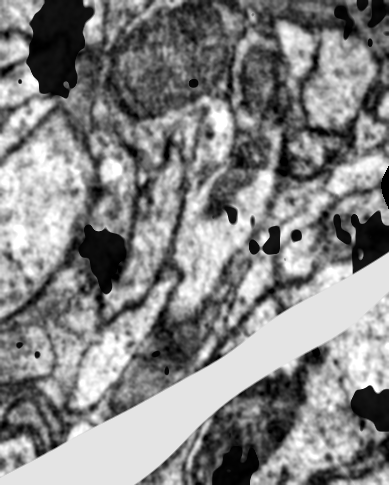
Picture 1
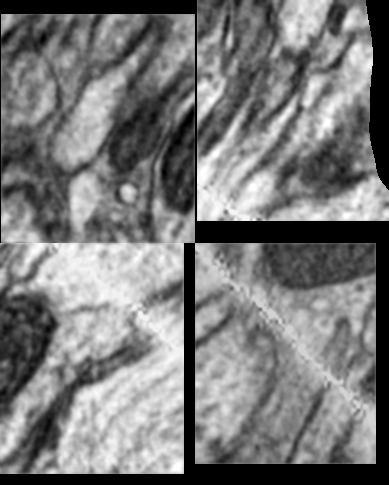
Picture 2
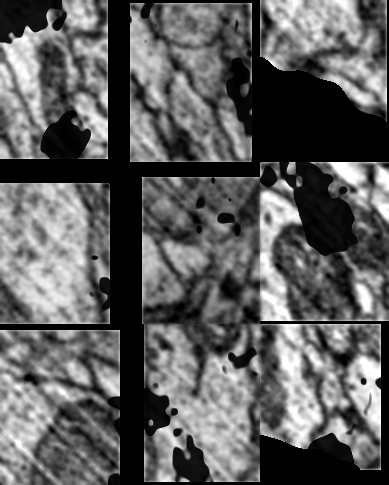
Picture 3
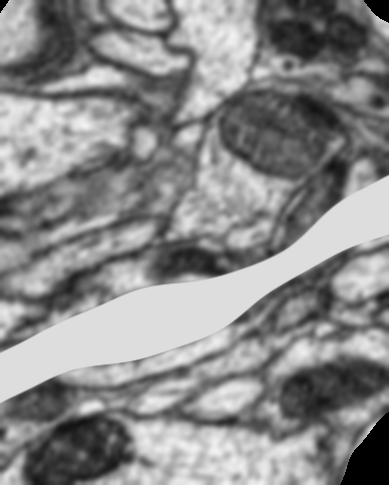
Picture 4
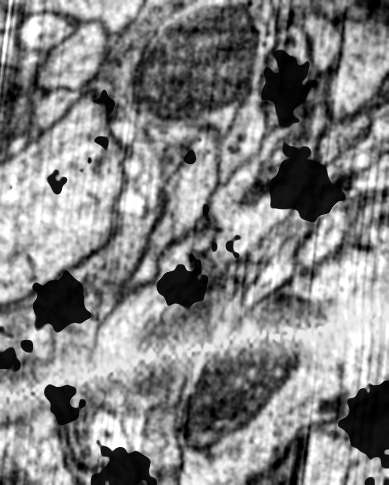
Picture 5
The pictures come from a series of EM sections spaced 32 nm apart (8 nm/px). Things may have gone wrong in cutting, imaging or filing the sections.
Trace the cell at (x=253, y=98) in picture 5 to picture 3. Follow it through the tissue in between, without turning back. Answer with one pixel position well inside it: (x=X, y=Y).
(x=97, y=127)

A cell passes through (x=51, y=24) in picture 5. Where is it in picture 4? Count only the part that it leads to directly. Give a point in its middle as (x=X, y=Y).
(x=128, y=9)

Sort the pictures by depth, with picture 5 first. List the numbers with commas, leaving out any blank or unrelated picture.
5, 1, 2, 3, 4

